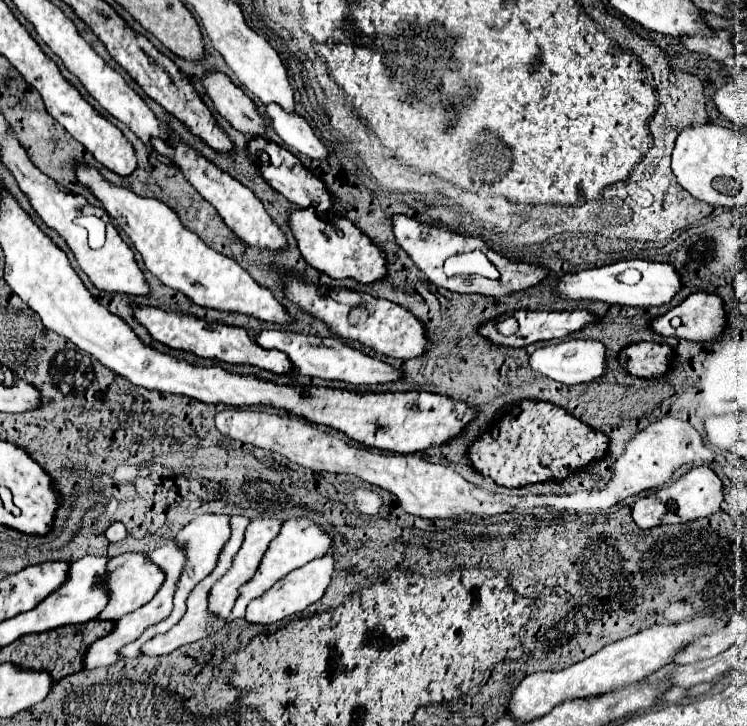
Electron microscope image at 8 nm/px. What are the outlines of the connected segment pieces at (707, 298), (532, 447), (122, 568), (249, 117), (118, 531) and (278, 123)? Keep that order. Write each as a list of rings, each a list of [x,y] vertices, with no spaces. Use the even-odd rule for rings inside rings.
[[[697,292],[687,296],[669,312],[651,320],[649,328],[661,336],[687,338],[695,342],[715,340],[725,326],[723,302],[715,294]]]
[[[521,400],[517,416],[505,414],[497,422],[497,430],[497,438],[485,434],[473,440],[467,450],[467,458],[483,476],[493,478],[499,486],[507,488],[565,478],[591,460],[605,456],[607,450],[607,438],[601,432],[595,432],[563,408],[543,400]]]
[[[125,552],[121,556],[115,556],[107,564],[107,570],[109,570],[107,588],[111,592],[111,600],[109,600],[107,608],[99,614],[101,620],[119,620],[121,616],[141,608],[159,592],[159,588],[165,582],[163,570],[153,560],[149,560],[149,554],[145,554],[145,552]]]
[[[211,70],[201,80],[215,110],[237,130],[249,136],[263,136],[263,118],[257,114],[251,98],[235,86],[227,74]]]
[[[111,522],[109,528],[105,530],[105,536],[107,536],[107,540],[111,540],[111,542],[123,540],[123,536],[127,536],[125,524],[123,524],[123,522]]]
[[[267,104],[265,114],[269,116],[273,130],[281,136],[281,140],[289,148],[295,148],[297,152],[305,154],[307,158],[315,158],[315,160],[327,158],[327,148],[315,136],[309,122],[301,114],[285,112],[279,104]]]

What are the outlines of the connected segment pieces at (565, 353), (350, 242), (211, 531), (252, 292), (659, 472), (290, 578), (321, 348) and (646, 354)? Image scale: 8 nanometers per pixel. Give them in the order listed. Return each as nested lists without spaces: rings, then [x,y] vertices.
[[[565,340],[553,346],[539,348],[531,354],[529,364],[535,372],[561,384],[581,384],[597,380],[605,374],[605,346],[595,340]]]
[[[295,208],[289,212],[287,224],[299,244],[301,256],[331,278],[355,278],[357,282],[369,284],[385,276],[387,260],[383,252],[379,252],[375,244],[371,244],[371,240],[349,220],[333,212],[327,212],[327,216],[319,216],[315,208]]]
[[[201,514],[201,516],[197,516],[195,520],[191,520],[191,522],[175,536],[177,540],[187,540],[187,568],[183,570],[183,576],[181,576],[181,580],[179,580],[179,588],[177,588],[177,592],[175,592],[175,600],[173,600],[175,608],[173,608],[169,620],[163,620],[163,622],[159,622],[159,624],[155,624],[155,626],[151,626],[151,628],[147,628],[147,632],[143,632],[143,636],[139,636],[139,640],[127,644],[127,648],[123,648],[123,656],[125,656],[125,658],[141,656],[141,646],[143,646],[147,640],[151,640],[155,634],[163,634],[163,632],[171,630],[171,628],[185,616],[185,610],[187,610],[187,604],[185,604],[185,602],[187,602],[191,590],[193,590],[205,576],[209,576],[209,574],[215,570],[217,560],[219,560],[219,554],[221,554],[223,546],[227,544],[229,536],[231,536],[231,524],[229,524],[229,516],[227,516],[227,514]]]
[[[79,166],[77,180],[103,202],[103,208],[109,212],[109,216],[117,220],[117,224],[125,230],[125,234],[131,238],[135,248],[141,252],[147,270],[155,274],[165,286],[185,294],[195,304],[201,304],[207,308],[243,312],[275,324],[291,322],[291,316],[273,298],[273,294],[267,288],[259,286],[235,260],[215,252],[213,248],[207,248],[207,244],[203,244],[203,240],[195,236],[195,232],[187,230],[181,224],[179,216],[167,204],[155,198],[137,196],[127,188],[111,186],[91,166]]]
[[[665,416],[665,418],[649,424],[641,432],[637,432],[627,442],[623,454],[615,460],[611,478],[609,478],[605,488],[575,490],[571,494],[553,494],[555,510],[567,510],[567,508],[571,512],[605,510],[605,508],[611,508],[615,504],[621,504],[625,498],[635,496],[643,490],[667,484],[671,474],[683,464],[689,464],[689,462],[707,464],[707,462],[713,462],[713,460],[717,460],[717,454],[703,444],[703,438],[699,436],[699,432],[691,424],[687,424],[679,418],[673,418],[673,416]]]
[[[327,552],[327,556],[317,558],[309,564],[305,564],[303,568],[297,568],[293,572],[289,572],[287,576],[283,576],[273,588],[269,588],[263,596],[255,598],[249,606],[247,606],[247,614],[245,620],[253,622],[253,624],[273,624],[279,622],[291,614],[303,612],[307,606],[315,604],[317,600],[323,598],[327,586],[331,584],[331,576],[335,572],[335,556],[331,552]]]
[[[261,330],[261,332],[253,334],[253,338],[263,348],[273,348],[273,350],[285,352],[287,358],[291,360],[293,368],[303,376],[319,376],[323,380],[343,380],[343,382],[349,382],[355,386],[391,382],[391,380],[397,380],[401,376],[399,370],[347,346],[339,338],[319,338],[319,336],[289,332],[289,330]]]
[[[637,342],[629,344],[619,352],[619,364],[635,376],[653,378],[663,376],[669,368],[671,348],[657,342]]]

